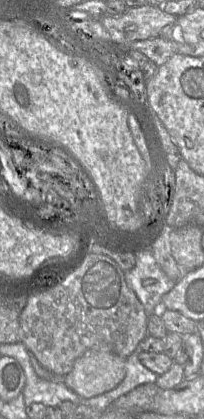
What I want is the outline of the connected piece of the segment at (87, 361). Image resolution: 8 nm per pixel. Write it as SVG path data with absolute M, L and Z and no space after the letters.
M87 351L75 360L63 382L81 399L97 397L123 381L125 361L113 353Z

